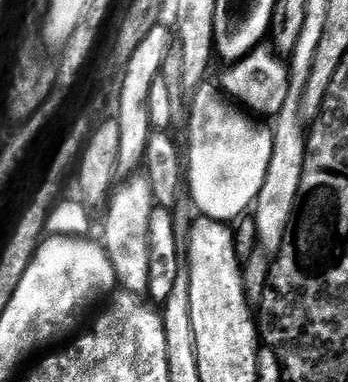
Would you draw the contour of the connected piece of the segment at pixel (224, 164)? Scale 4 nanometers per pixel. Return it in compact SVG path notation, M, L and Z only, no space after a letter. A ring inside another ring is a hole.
M208 84L195 86L193 92L196 94L192 97L192 118L188 121L186 189L187 192L188 189L192 192L192 201L200 208L199 212L203 216L211 221L232 223L243 218L256 204L256 196L262 190L263 180L266 179L267 168L270 166L271 152L274 151L273 130L268 125L255 125L252 122L255 120L247 112L237 108L215 84Z

